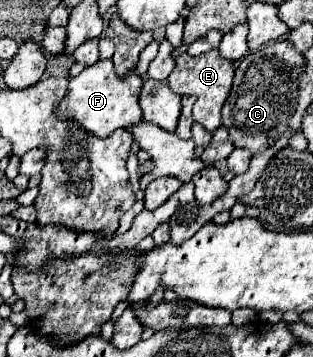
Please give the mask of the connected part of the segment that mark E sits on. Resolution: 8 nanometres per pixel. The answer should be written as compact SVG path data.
M218 49L196 55L196 57L190 57L188 53L182 53L176 59L176 67L172 69L172 73L168 77L168 87L178 95L196 95L192 117L208 133L214 133L220 127L220 109L222 109L222 105L224 105L224 101L230 93L232 77L234 77L234 63L222 59Z

